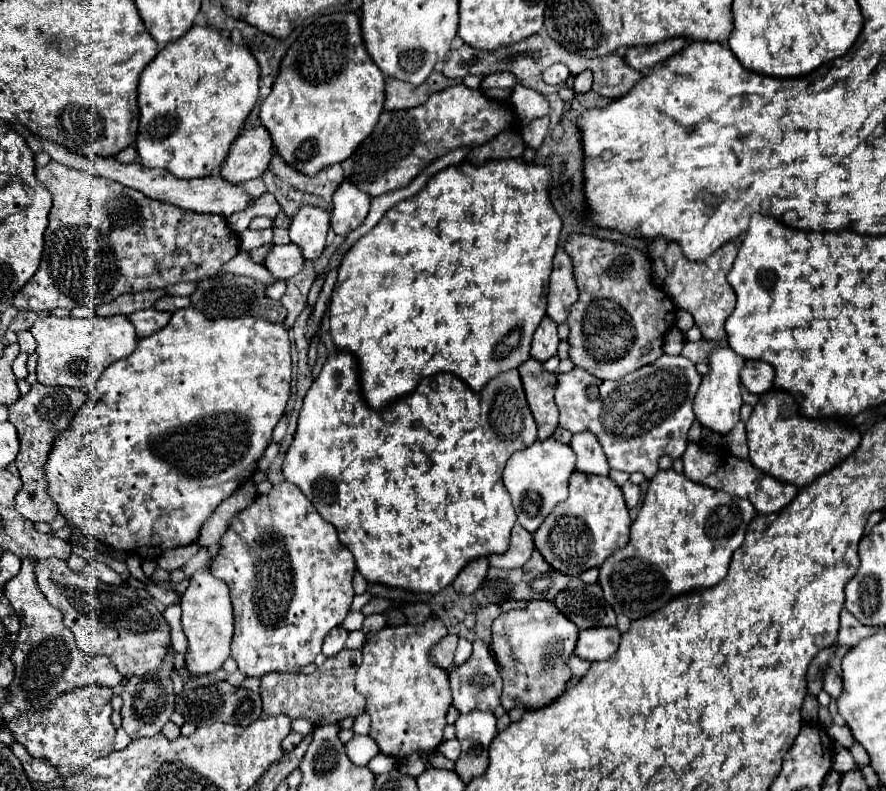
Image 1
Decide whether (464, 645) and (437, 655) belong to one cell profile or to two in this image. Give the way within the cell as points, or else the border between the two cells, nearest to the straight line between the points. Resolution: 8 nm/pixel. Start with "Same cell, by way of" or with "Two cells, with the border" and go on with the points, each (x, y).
Two cells, with the border (453, 666), (454, 658), (456, 655), (458, 638)

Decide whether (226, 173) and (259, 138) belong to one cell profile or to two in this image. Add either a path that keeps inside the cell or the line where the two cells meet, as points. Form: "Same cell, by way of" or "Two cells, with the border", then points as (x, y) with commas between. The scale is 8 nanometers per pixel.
Same cell, by way of (233, 175), (257, 157)

